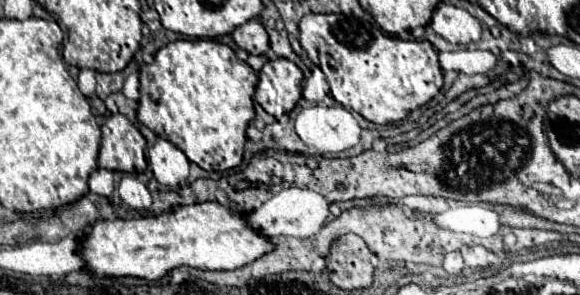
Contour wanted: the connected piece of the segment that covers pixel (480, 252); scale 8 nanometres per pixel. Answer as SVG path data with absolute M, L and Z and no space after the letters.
M473 246L473 248L461 248L463 260L469 268L487 268L489 266L489 252L483 246Z

